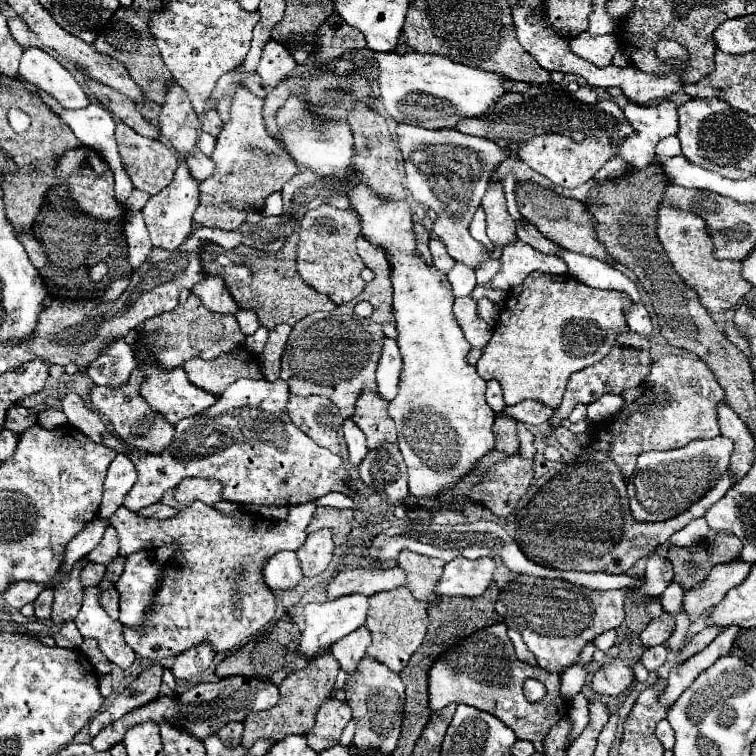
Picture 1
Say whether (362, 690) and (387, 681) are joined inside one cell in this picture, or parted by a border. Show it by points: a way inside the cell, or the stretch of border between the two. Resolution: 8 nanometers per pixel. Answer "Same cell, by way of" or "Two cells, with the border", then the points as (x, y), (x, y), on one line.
Same cell, by way of (374, 683)

